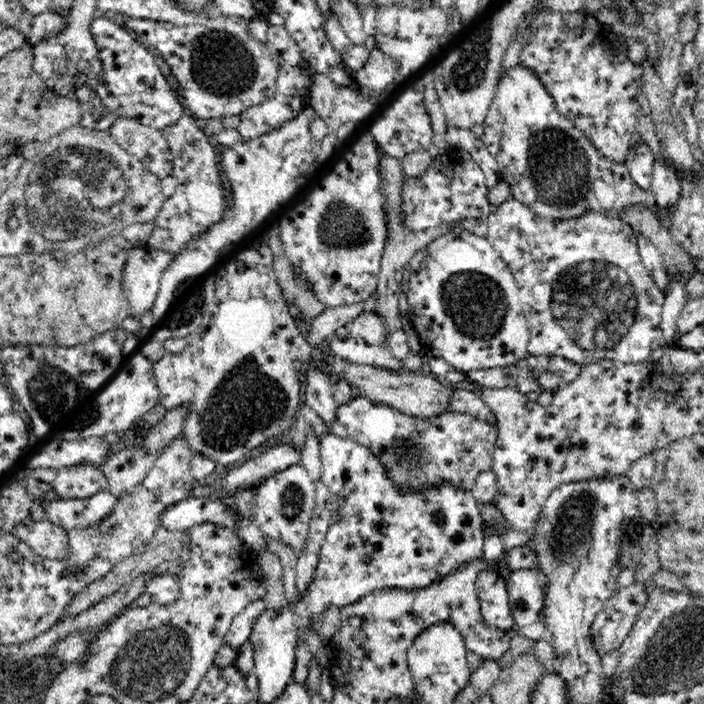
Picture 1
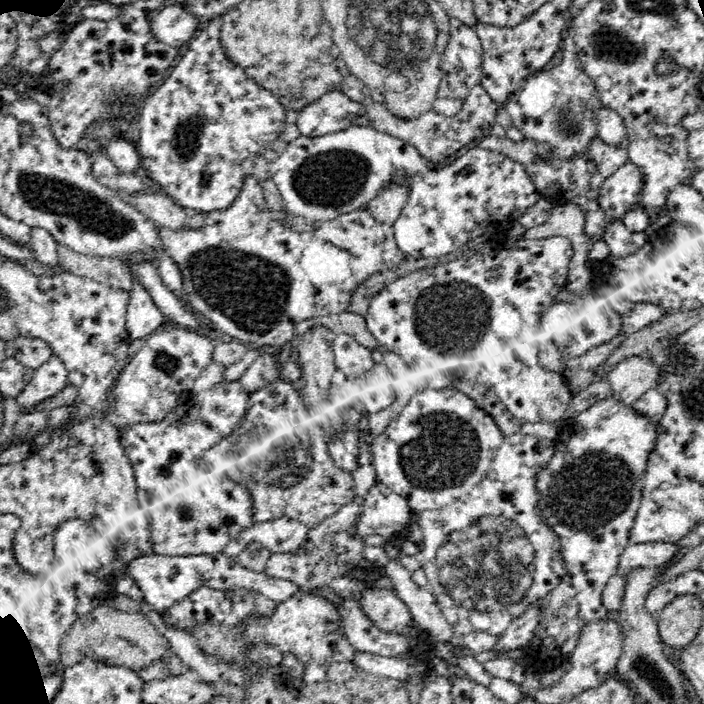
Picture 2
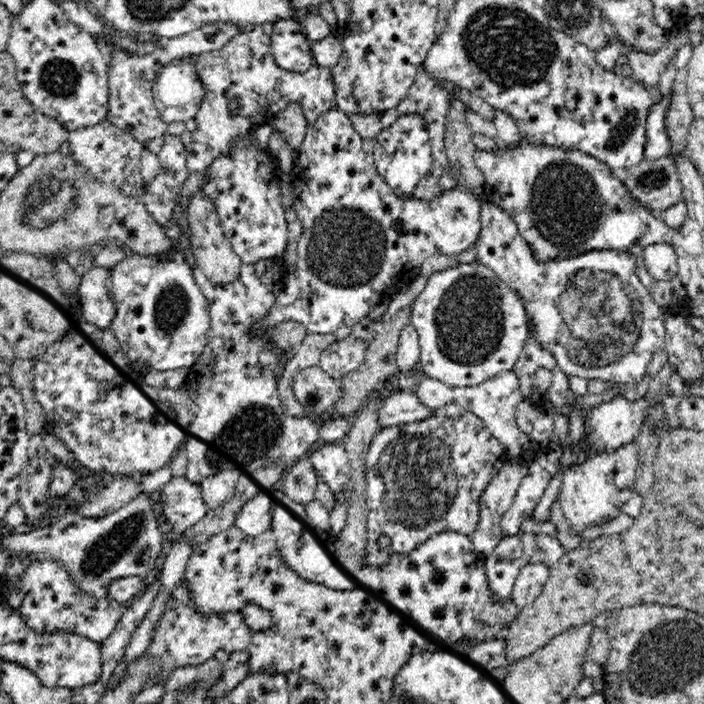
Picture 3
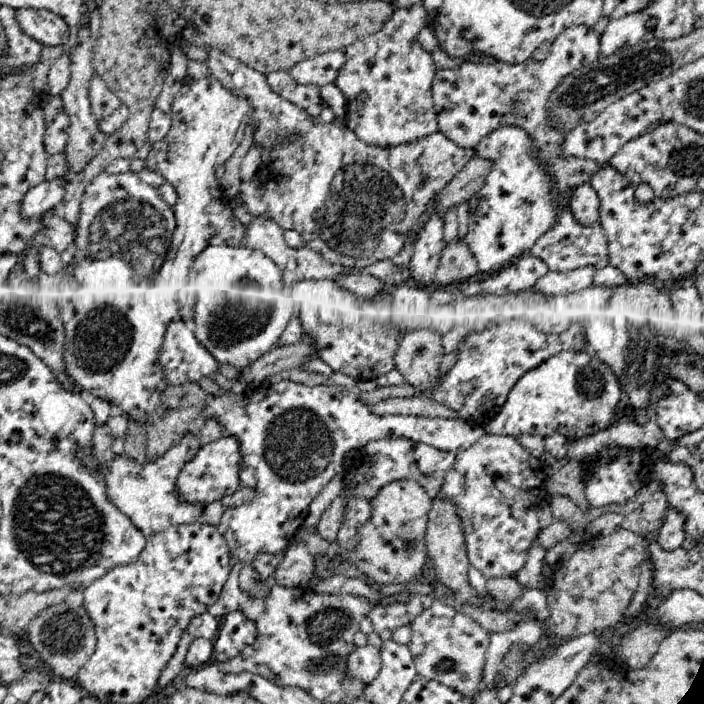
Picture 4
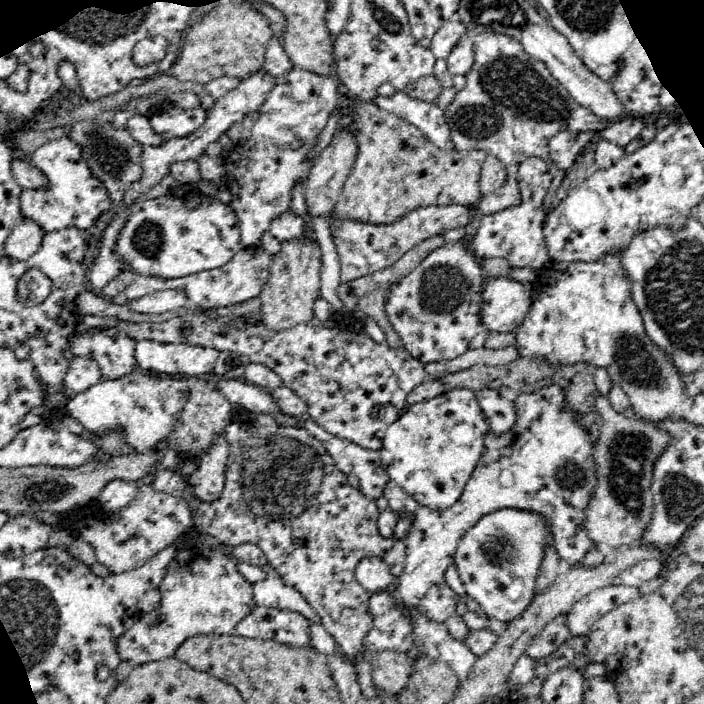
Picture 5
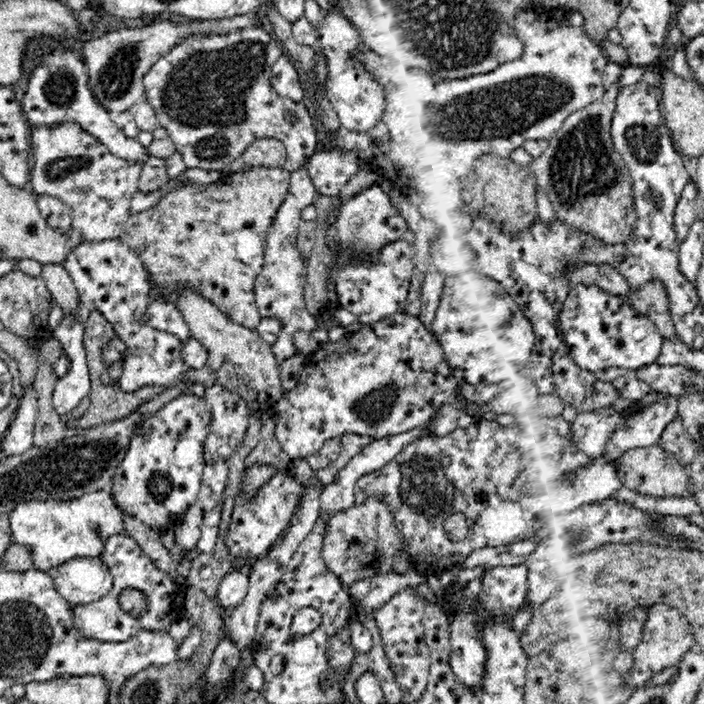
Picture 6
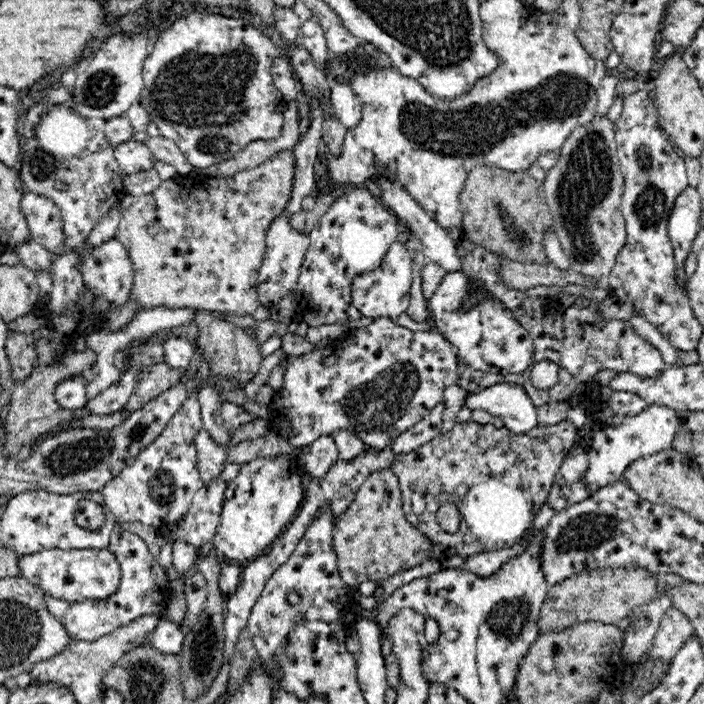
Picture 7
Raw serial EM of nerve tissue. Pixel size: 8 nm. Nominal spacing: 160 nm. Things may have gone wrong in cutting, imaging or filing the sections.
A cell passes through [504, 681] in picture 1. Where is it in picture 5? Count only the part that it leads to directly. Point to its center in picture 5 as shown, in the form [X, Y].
[168, 691]

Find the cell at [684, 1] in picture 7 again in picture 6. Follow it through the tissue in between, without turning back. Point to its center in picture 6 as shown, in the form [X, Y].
[695, 17]

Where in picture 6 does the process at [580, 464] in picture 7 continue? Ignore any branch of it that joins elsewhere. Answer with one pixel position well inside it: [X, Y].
[600, 481]

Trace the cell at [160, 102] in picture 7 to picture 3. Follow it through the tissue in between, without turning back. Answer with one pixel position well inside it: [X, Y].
[245, 70]

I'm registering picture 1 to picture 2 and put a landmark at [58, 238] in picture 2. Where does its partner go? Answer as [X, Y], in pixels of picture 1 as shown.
[128, 568]

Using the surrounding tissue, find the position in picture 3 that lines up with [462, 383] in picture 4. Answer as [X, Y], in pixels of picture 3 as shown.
[242, 396]

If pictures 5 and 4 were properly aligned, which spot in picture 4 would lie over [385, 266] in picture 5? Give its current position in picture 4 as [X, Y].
[363, 444]

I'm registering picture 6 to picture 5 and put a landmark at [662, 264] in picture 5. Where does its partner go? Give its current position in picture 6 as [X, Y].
[431, 34]

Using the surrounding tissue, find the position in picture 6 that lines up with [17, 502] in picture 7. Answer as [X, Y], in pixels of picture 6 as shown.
[19, 508]

